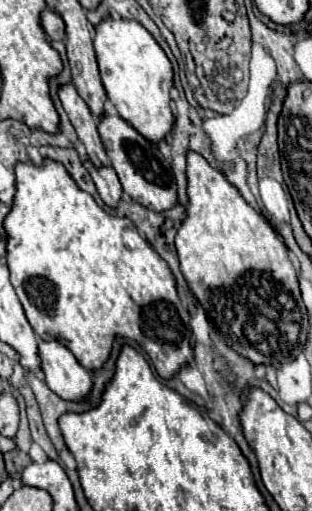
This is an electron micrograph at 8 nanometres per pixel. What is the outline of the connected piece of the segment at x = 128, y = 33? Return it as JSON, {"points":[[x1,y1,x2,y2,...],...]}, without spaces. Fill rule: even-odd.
{"points":[[109,17,95,27,93,43,101,81,105,85,109,101,117,107,117,113,125,117,125,121,129,121,133,129,137,129,137,133,149,137,149,141,159,145,169,135,169,129,173,129,171,61,149,35,149,31,137,21]]}

